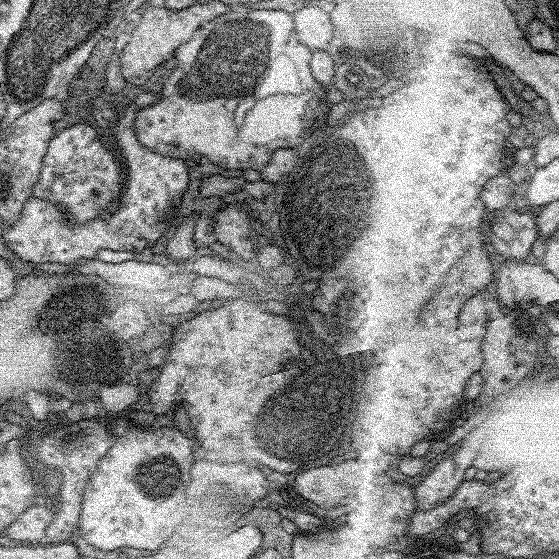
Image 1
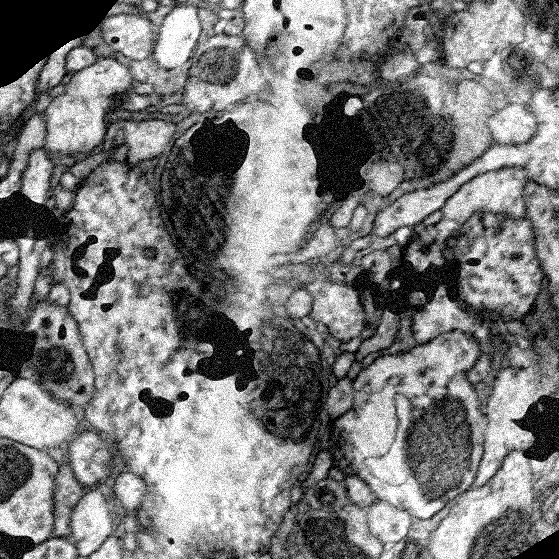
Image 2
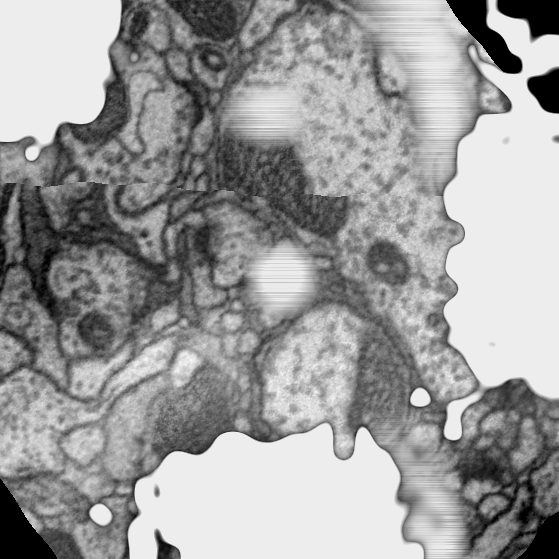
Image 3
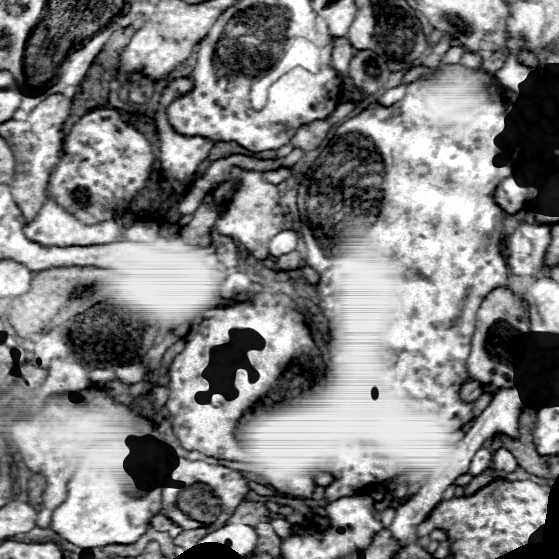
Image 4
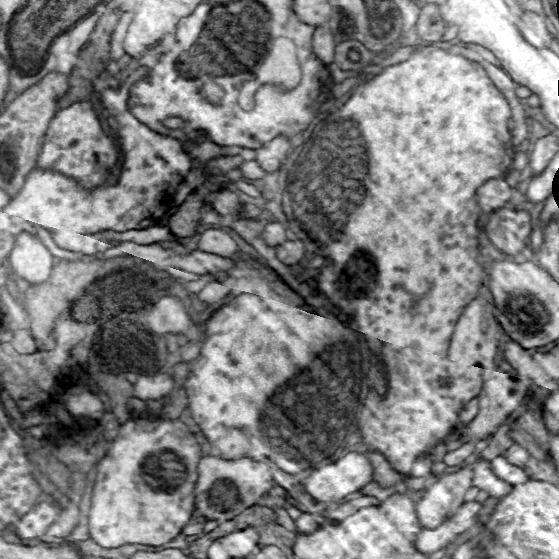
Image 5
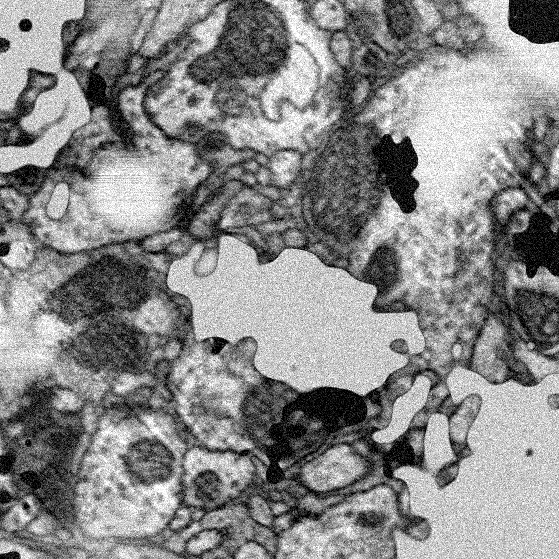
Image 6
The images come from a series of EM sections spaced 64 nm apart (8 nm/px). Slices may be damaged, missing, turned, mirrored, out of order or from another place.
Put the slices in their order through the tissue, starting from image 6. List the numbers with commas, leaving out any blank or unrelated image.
6, 5, 1, 2, 4, 3

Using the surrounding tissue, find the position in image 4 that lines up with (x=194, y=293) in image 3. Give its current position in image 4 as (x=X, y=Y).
(x=185, y=228)

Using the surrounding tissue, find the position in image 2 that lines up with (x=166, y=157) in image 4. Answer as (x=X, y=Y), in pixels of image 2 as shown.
(x=445, y=307)

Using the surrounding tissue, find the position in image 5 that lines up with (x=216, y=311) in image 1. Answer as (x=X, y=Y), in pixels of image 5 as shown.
(x=253, y=300)

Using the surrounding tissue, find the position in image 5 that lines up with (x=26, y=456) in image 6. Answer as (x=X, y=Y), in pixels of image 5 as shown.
(x=44, y=461)

